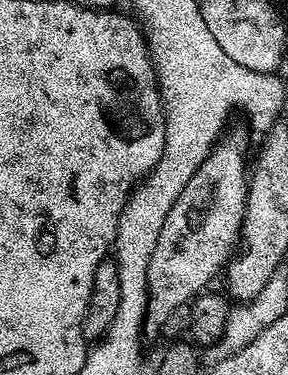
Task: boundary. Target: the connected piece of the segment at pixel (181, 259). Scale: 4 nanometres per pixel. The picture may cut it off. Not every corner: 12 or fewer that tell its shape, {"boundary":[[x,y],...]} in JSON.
{"boundary":[[224,148],[172,204],[152,260],[144,330],[154,334],[207,289],[240,239],[208,238],[218,194],[247,194],[224,186]]}

